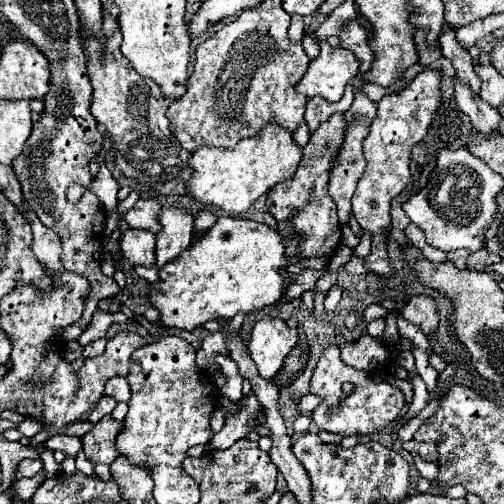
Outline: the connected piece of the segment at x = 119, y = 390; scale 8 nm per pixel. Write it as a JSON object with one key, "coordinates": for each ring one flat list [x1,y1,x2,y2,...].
{"coordinates":[[125,377,109,379,107,387,105,387,105,395,113,397,115,401,129,401,131,395,129,395,129,387,127,387,127,379]]}

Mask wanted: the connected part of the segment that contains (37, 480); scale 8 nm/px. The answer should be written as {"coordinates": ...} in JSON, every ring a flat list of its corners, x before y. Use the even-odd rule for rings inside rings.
{"coordinates":[[39,471,33,479,17,479,15,483,13,483,13,493,17,493,23,501,27,501,27,499,31,499,31,495,37,491,37,487,41,485,45,481,45,471]]}

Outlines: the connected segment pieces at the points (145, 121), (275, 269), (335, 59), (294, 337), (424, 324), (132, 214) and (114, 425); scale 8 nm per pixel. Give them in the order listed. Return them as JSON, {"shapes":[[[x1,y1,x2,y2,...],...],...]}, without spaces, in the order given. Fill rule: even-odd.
{"shapes":[[[103,11,103,37,105,43,95,43,95,39,91,39,91,43,87,43,85,53,87,53,87,71,89,71,89,79,93,85,93,101,91,101,91,113,97,119,101,131,105,131,113,143,115,143,115,167,121,169,123,175,127,175,133,181,133,189,137,189,141,193,141,197,155,197,161,203,165,201,173,201,173,197,183,197,187,193,187,181,191,177,191,167,189,167,189,153,177,143,177,139,173,137,171,129,169,129,169,119,165,117,165,111,171,103,171,99,167,99,161,91,161,87,157,87,155,81,141,77,131,63,127,63,127,59,123,59,121,53,121,31,119,31,119,21],[99,51,103,51,103,59,99,59]],[[219,217,217,223,203,235,203,239,199,239,193,247,183,251,183,255,159,269,161,283,151,285,149,289,149,305,155,307,161,315,159,325,195,331,207,321,231,319,237,313,251,313,253,309,261,309,279,301,285,291,279,269,287,269,291,263,291,259,285,255,285,247,285,237,267,225,243,217]],[[319,41,319,47,321,53,309,63,297,91,307,97,321,95,327,101,339,101,345,85,359,73,359,59,343,47,331,47,327,41]],[[263,317,257,321,251,333,249,351,255,359,255,365,259,367,259,375,263,379,271,379,279,367,283,365,283,359,289,355,289,351,299,341,299,329,287,327,287,323,279,317]],[[423,295,411,297,411,301,403,307,401,315,407,321,419,325,425,335,431,335,437,329,437,321,439,321,437,307,435,307,435,303,429,297,423,297]],[[139,199,125,215,123,219,127,221,129,227,133,229,147,229,153,233,159,233,159,223,157,223,157,215,159,215,159,203,155,199]],[[105,415,93,429,83,437,83,451,91,463,111,465,115,461,115,435,123,427,123,421,115,421,111,415]]]}

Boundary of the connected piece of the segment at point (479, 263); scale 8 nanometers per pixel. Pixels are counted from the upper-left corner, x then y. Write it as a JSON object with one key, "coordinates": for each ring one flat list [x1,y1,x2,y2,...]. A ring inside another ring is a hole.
{"coordinates":[[479,249,475,253,469,255,469,263,467,263,467,269,473,269,473,271,485,271,487,267,491,267,493,263,501,261,499,255,487,251,487,249]]}

